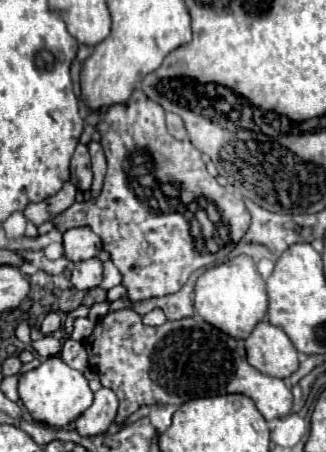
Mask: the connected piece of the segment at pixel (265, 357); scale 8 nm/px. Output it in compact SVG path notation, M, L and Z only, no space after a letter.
M269 321L255 325L251 335L245 339L245 349L247 363L265 375L285 379L299 367L297 349L283 329L271 325Z

